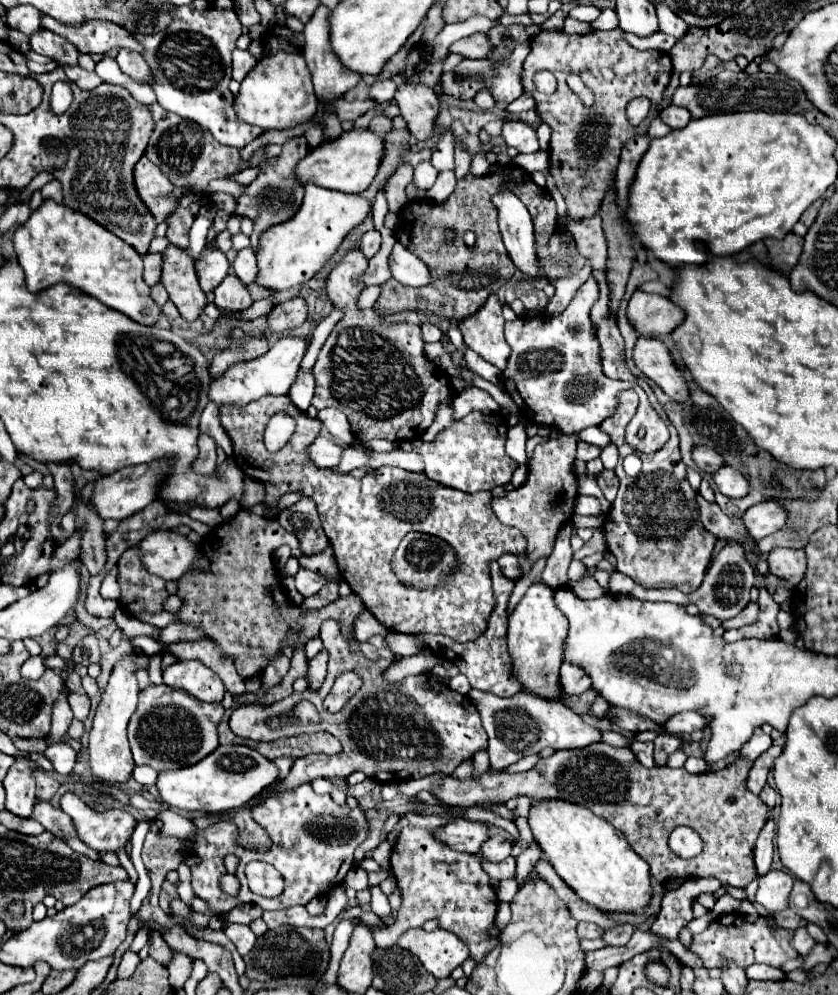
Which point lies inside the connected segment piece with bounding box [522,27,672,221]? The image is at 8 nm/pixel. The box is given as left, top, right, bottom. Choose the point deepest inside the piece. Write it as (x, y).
(585, 145)

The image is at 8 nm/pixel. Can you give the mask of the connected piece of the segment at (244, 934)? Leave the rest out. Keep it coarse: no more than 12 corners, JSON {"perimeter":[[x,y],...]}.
{"perimeter":[[226,925],[228,939],[240,955],[246,955],[256,935],[248,925]]}

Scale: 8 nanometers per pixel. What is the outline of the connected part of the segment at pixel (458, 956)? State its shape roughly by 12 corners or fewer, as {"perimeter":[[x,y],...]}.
{"perimeter":[[442,927],[400,935],[436,979],[468,959],[468,947]]}

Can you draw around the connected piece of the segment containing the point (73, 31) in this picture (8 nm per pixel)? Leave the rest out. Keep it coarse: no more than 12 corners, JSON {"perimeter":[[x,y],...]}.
{"perimeter":[[42,13],[42,25],[80,53],[128,47],[142,53],[130,33],[110,21],[62,25]]}

